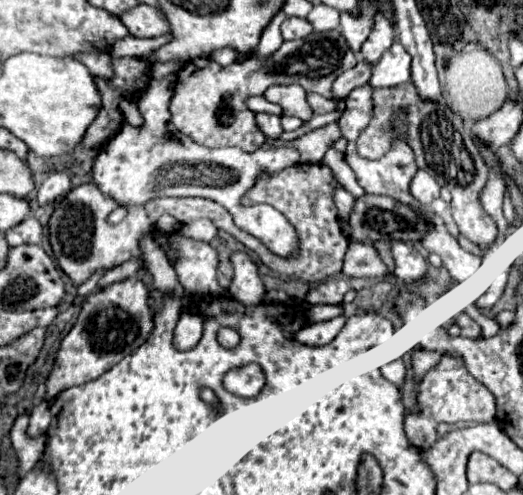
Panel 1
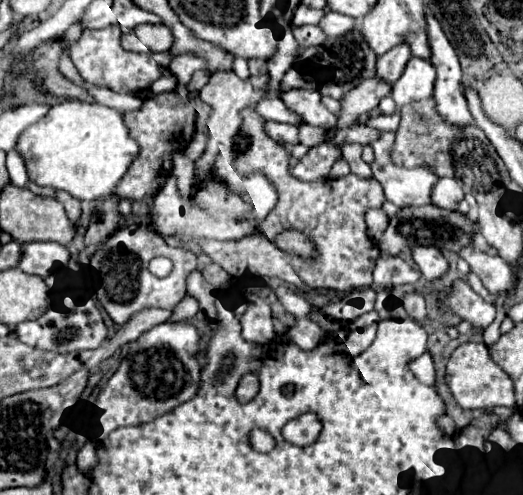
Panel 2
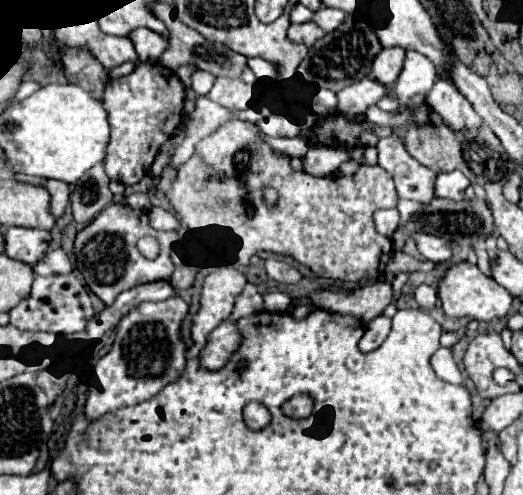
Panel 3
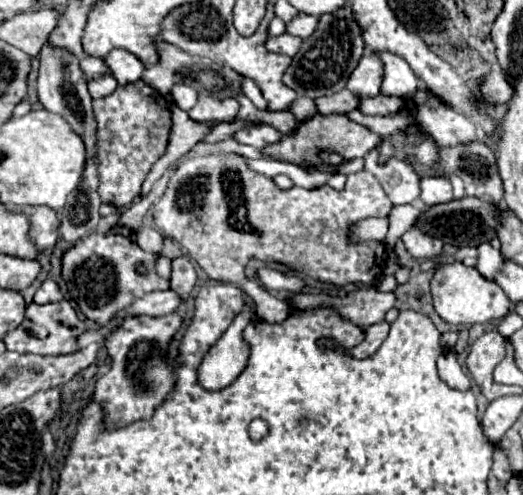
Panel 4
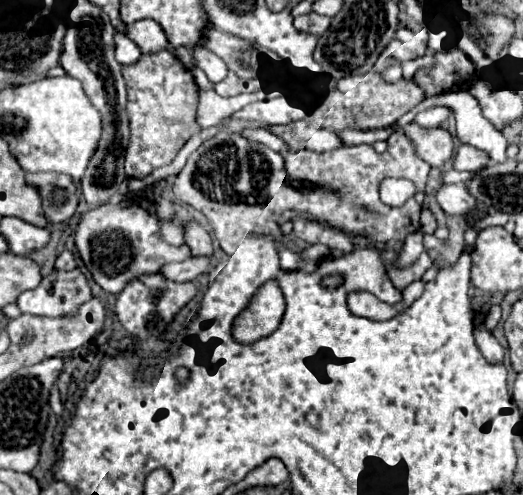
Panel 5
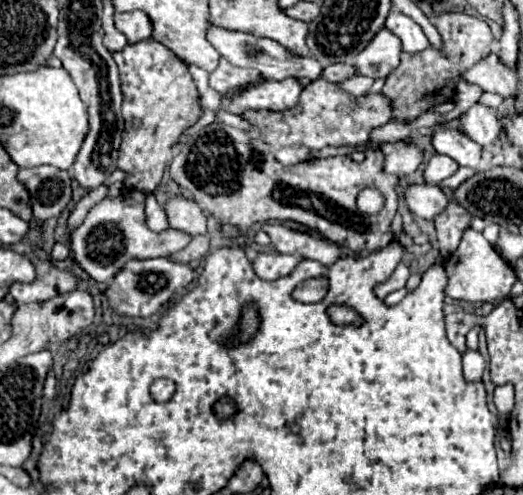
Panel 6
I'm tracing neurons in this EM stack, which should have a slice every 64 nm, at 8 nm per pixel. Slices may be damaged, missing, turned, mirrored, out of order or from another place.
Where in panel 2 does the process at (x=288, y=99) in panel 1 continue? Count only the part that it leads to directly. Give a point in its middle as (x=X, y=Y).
(x=308, y=105)

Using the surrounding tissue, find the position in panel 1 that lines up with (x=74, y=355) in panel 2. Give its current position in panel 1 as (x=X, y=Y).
(x=25, y=312)

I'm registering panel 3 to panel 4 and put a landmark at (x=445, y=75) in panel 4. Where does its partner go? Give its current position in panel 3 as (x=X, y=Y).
(x=462, y=74)

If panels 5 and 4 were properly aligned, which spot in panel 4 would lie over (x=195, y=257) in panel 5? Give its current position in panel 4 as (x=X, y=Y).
(x=176, y=284)

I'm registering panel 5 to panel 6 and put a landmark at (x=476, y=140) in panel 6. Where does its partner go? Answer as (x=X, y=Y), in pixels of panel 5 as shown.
(x=500, y=132)

